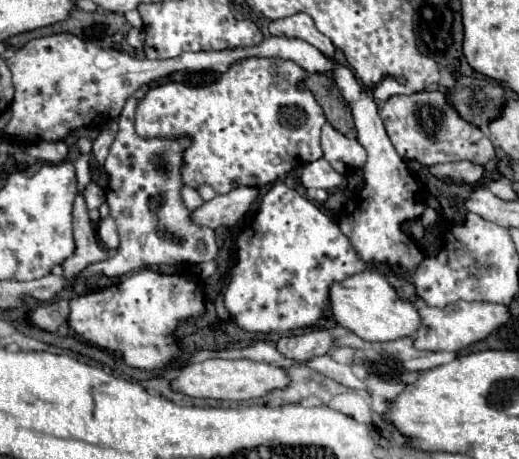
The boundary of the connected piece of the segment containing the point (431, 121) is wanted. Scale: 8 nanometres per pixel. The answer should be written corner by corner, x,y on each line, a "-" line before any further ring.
419,91
413,95
393,95
385,101
381,109
381,119
395,151
405,161
419,161
425,167
437,163
471,161
477,165
487,165
495,157
495,147
483,131
469,121
461,119
459,113
447,103
443,91

